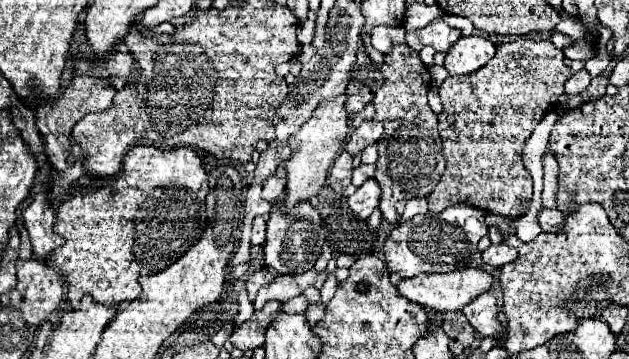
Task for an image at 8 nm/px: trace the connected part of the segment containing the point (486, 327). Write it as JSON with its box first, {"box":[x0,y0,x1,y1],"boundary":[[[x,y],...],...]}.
{"box":[461,294,503,336],"boundary":[[[481,294],[475,298],[475,302],[463,306],[461,310],[469,324],[481,334],[481,336],[499,336],[503,334],[503,326],[497,320],[497,304],[493,294]]]}

